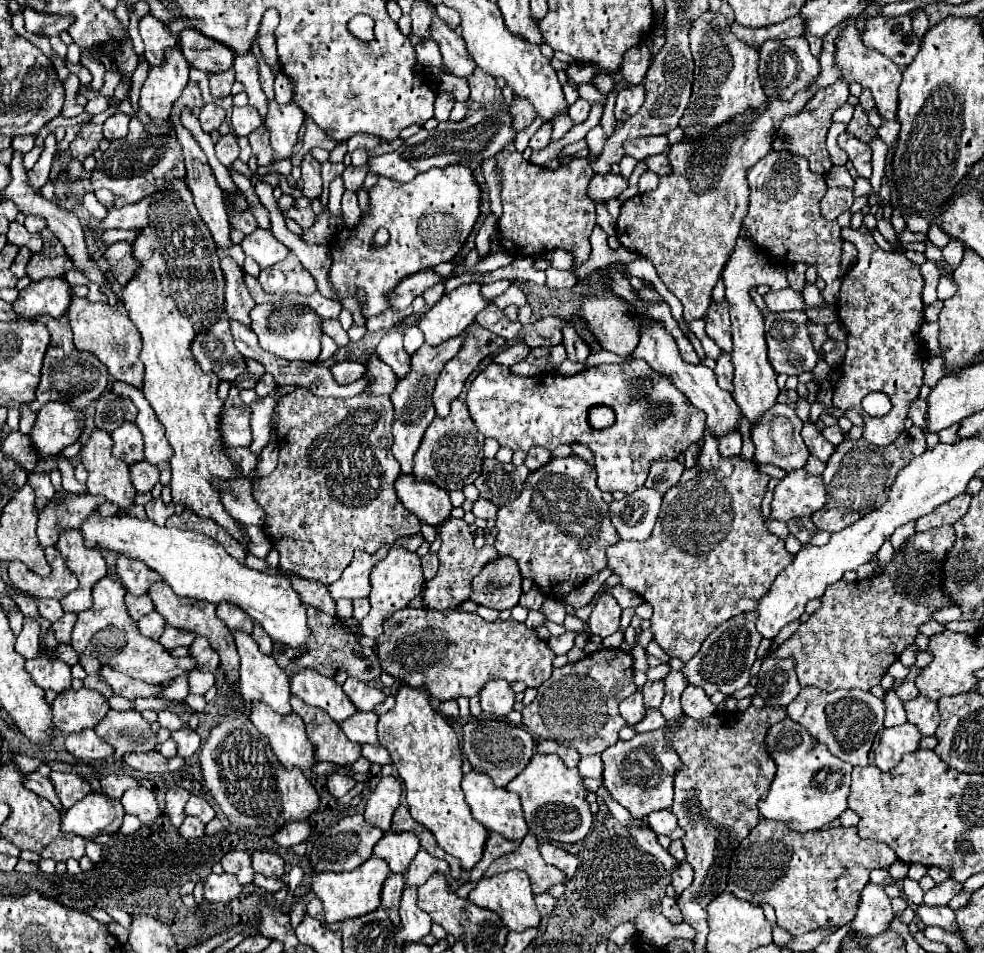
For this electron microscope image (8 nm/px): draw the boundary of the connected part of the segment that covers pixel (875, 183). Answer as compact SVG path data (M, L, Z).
M881 138L871 140L871 150L873 150L873 176L871 176L871 186L875 192L881 190L881 180L883 180L883 170L885 170L885 158L887 158L887 144Z

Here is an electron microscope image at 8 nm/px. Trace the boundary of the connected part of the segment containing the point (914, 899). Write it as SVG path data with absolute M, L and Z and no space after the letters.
M905 877L903 880L903 892L906 894L908 900L917 906L924 902L924 892L920 888L917 881Z

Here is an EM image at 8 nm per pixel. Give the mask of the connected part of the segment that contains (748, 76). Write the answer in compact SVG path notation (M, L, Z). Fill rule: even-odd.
M707 10L707 14L701 14L695 22L691 22L689 38L691 54L695 60L695 82L691 102L679 122L679 126L685 128L685 136L701 136L713 130L715 126L723 124L725 120L743 114L749 108L761 114L763 106L767 106L767 96L761 88L757 72L759 50L747 46L745 42L739 42L739 38L735 38L731 26L727 24L727 18L711 10Z

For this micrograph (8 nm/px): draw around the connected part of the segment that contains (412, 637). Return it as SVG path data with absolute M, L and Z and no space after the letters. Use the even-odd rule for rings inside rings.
M399 610L383 624L385 632L377 638L377 658L381 668L413 688L427 688L439 700L475 696L487 680L521 680L527 688L539 688L553 672L553 650L525 624L509 618L485 622L475 612L435 612Z

